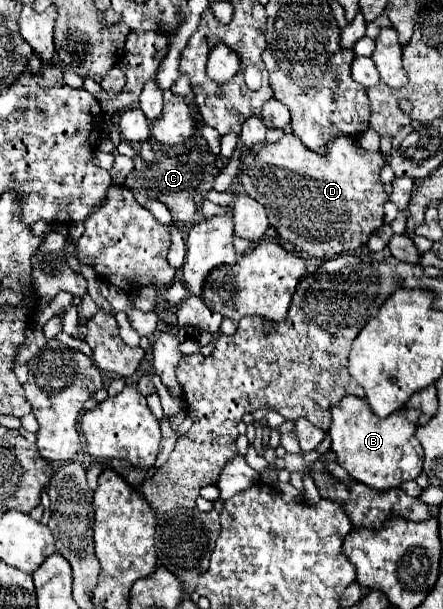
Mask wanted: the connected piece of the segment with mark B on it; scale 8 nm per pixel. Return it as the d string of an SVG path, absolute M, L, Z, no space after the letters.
M343 397L331 411L331 451L337 455L337 463L359 483L377 489L389 491L399 487L405 481L415 481L423 469L423 449L415 439L417 419L421 411L399 409L385 419L373 415L365 399Z

